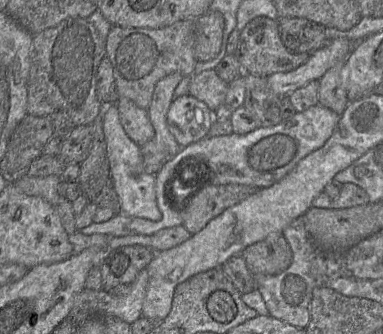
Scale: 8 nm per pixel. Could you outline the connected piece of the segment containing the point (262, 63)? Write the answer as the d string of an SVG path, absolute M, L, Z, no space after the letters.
M260 16L251 20L241 31L235 56L238 58L243 73L268 77L278 72L290 72L309 59L308 53L292 53L284 45L278 20Z

